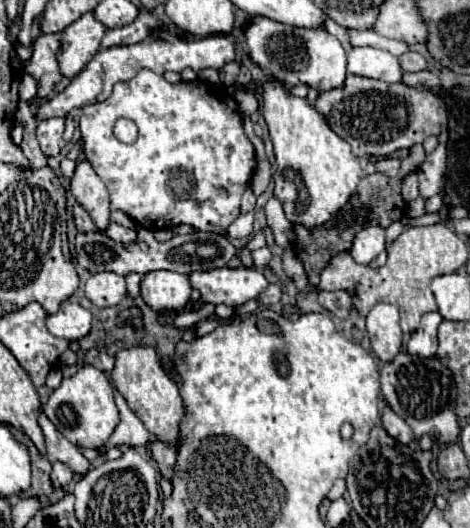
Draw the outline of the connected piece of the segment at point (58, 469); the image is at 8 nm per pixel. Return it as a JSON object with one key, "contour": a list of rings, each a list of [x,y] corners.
{"contour":[[[54,463],[54,465],[52,465],[52,475],[50,475],[50,479],[52,479],[52,487],[54,487],[54,489],[64,487],[66,483],[72,481],[72,471],[70,471],[66,465],[62,465],[62,463]]]}

